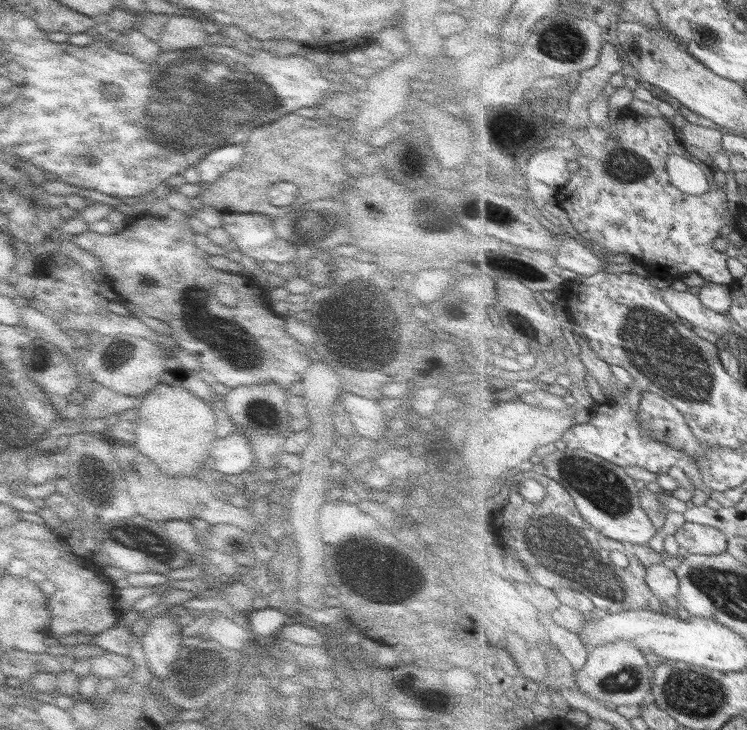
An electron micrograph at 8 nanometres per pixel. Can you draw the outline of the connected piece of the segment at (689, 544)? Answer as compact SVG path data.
M686 522L676 534L681 547L690 553L718 555L728 552L728 536L713 526Z

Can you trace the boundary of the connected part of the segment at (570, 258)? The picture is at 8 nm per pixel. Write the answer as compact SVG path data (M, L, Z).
M566 238L564 246L557 255L558 266L585 277L606 270L609 263L601 254L593 251L590 247L586 247L584 243L574 240L574 238Z

